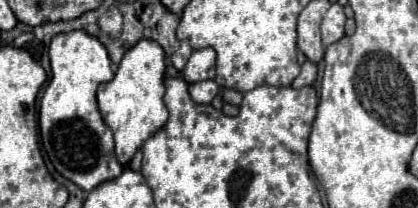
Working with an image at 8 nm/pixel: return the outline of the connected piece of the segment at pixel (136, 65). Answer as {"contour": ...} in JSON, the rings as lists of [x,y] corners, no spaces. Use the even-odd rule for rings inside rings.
{"contour":[[[141,39],[141,43],[133,45],[121,59],[115,77],[109,83],[99,85],[97,89],[97,105],[105,125],[113,131],[115,137],[115,153],[123,165],[135,155],[135,151],[151,137],[157,129],[167,123],[167,107],[163,103],[165,95],[165,75],[167,57],[159,43],[153,39]]]}

